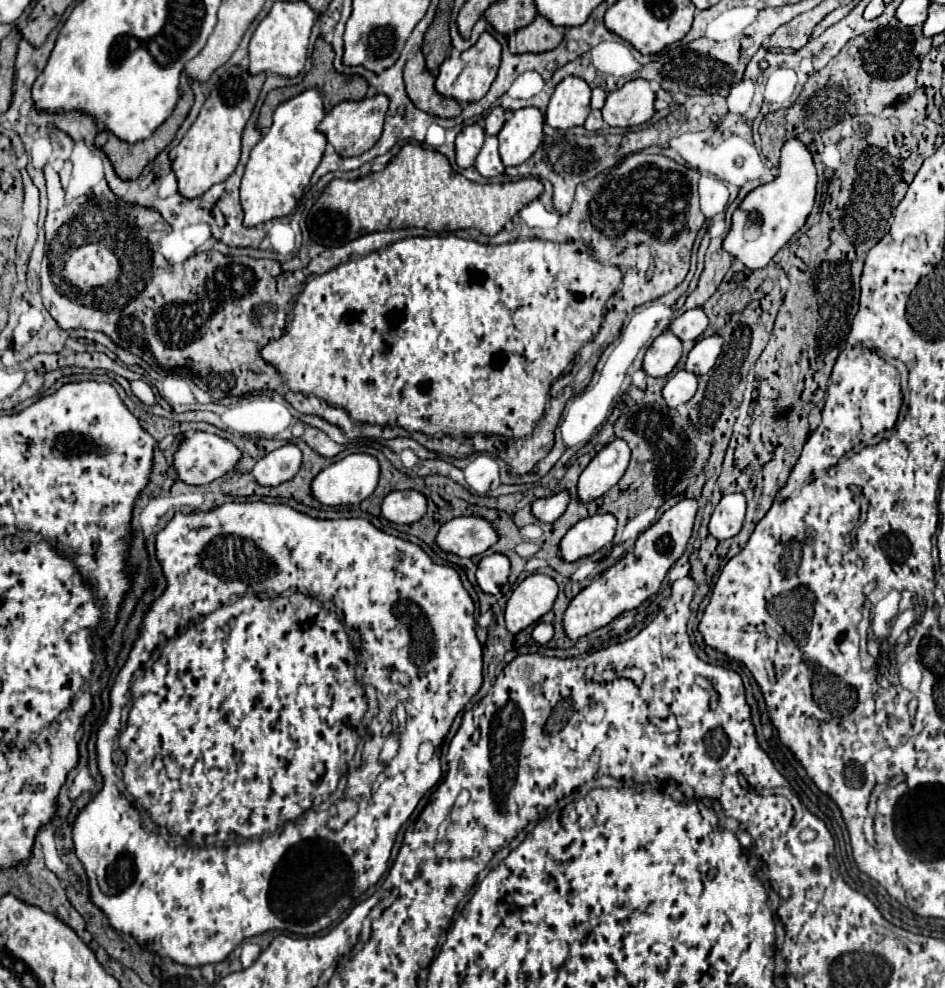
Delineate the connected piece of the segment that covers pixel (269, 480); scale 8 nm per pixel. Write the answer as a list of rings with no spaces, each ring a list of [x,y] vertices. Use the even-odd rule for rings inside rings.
[[[288,443],[280,449],[268,453],[266,457],[262,457],[254,465],[252,475],[260,485],[276,487],[296,475],[298,467],[300,467],[300,459],[302,459],[302,451],[294,443]]]

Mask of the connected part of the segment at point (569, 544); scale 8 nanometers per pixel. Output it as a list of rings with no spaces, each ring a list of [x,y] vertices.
[[[592,515],[578,521],[566,531],[560,541],[560,555],[564,561],[574,563],[588,557],[612,541],[616,531],[614,515]]]

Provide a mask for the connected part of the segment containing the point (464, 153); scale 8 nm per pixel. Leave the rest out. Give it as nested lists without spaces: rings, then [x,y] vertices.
[[[474,123],[474,125],[466,125],[458,137],[456,137],[456,163],[460,169],[468,169],[474,165],[474,157],[478,155],[478,149],[482,147],[486,133],[484,129]]]

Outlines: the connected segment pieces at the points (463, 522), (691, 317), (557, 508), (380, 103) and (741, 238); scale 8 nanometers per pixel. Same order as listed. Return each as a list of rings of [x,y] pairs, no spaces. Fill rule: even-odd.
[[[456,517],[444,523],[436,535],[436,545],[458,557],[474,557],[488,551],[498,541],[494,527],[482,517]]]
[[[698,307],[698,309],[690,309],[690,311],[684,311],[680,317],[676,317],[672,323],[670,323],[670,331],[682,341],[696,341],[704,329],[708,327],[708,317],[706,313]]]
[[[560,491],[544,499],[536,499],[532,505],[532,515],[544,523],[554,523],[568,505],[568,493]]]
[[[384,93],[366,97],[366,99],[360,99],[360,101],[342,101],[324,117],[324,121],[318,129],[322,129],[322,133],[326,133],[328,143],[342,157],[362,155],[364,151],[374,147],[376,141],[380,139],[382,129],[384,129],[384,117],[388,113],[388,105],[390,105],[390,99]]]
[[[790,139],[784,143],[782,147],[782,157],[780,157],[780,167],[778,167],[778,177],[772,183],[760,185],[758,189],[750,191],[746,195],[746,199],[740,203],[740,207],[734,211],[732,215],[732,227],[724,239],[724,251],[730,253],[732,257],[736,257],[738,261],[742,261],[748,269],[764,269],[772,257],[790,241],[790,237],[802,229],[802,225],[806,223],[812,207],[814,207],[814,199],[816,199],[816,169],[812,163],[812,155],[810,151],[798,141],[798,139]]]

